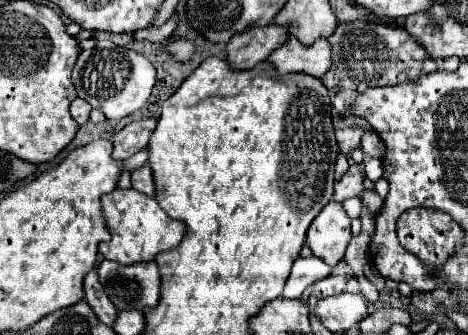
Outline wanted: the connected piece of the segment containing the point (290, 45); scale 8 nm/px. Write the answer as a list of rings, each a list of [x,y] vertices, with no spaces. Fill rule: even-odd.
[[[290,38],[278,50],[274,50],[274,54],[270,54],[268,62],[280,76],[298,72],[322,78],[322,74],[326,74],[332,66],[330,44],[326,40],[318,40],[314,46],[306,48],[296,38]]]

